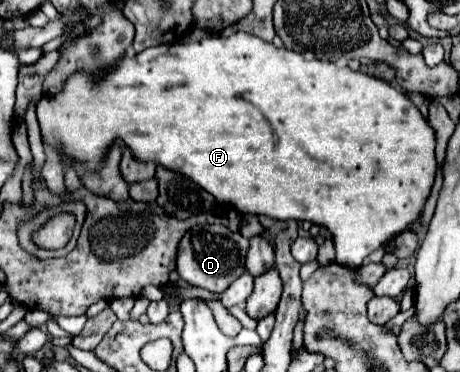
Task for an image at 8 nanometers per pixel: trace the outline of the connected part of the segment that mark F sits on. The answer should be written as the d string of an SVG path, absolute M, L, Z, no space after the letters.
M235 32L227 38L223 36L211 36L203 38L201 42L193 44L165 44L165 46L155 46L139 52L135 58L121 58L121 62L107 74L105 80L93 82L93 76L89 74L73 74L65 82L65 88L61 90L59 96L53 98L41 98L37 104L37 120L41 126L43 140L51 146L55 146L63 156L75 158L77 162L85 164L89 170L97 170L103 162L105 152L109 146L117 140L125 146L131 148L133 156L137 160L147 160L161 164L169 170L181 172L183 176L191 178L195 184L199 184L203 190L207 190L219 204L229 204L237 212L243 214L265 214L275 220L297 220L297 222L311 222L317 226L323 226L331 232L333 242L335 242L335 262L347 268L359 268L363 260L383 248L393 236L399 236L405 232L413 222L419 220L421 210L431 194L437 170L441 164L435 158L435 130L427 122L427 118L419 112L419 108L411 102L411 98L399 90L395 90L389 82L353 72L345 64L345 58L340 58L335 62L320 62L315 58L306 60L303 54L297 54L293 50L285 48L275 48L273 44L245 32Z

